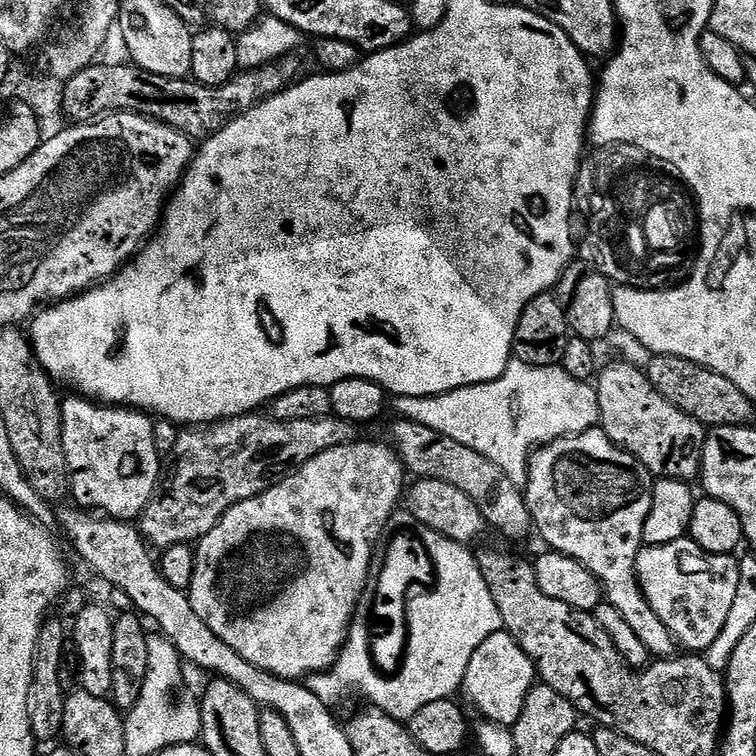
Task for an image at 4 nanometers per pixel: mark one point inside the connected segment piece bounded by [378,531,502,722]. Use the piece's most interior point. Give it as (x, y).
(458, 618)

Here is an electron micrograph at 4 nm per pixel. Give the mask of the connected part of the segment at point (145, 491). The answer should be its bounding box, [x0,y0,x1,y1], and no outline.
[60,398,160,522]

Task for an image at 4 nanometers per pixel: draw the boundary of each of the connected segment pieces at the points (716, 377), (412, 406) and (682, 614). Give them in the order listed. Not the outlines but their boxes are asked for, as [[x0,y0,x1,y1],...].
[[646,355,754,426],[390,359,600,486],[636,538,740,654]]

